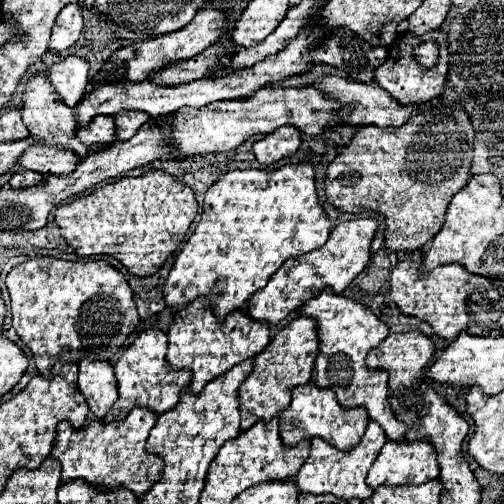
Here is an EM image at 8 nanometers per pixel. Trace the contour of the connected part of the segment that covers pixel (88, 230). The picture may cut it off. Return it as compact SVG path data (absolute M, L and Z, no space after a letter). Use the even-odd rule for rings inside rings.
M150 170L138 178L98 186L70 204L58 206L56 224L78 256L106 254L122 262L130 274L150 276L180 246L196 218L196 210L194 192L184 182L164 170Z

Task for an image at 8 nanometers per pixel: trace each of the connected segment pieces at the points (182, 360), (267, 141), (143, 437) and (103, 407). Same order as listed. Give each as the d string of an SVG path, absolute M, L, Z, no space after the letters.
M194 300L188 308L176 314L176 320L172 322L168 330L168 366L172 370L190 370L192 372L192 382L190 382L190 392L200 394L204 384L212 382L216 376L228 372L232 366L254 358L256 354L264 352L270 340L270 330L268 324L254 322L248 314L236 310L226 320L220 324L216 316L212 314L212 308L208 300Z
M282 126L254 144L256 160L264 166L272 166L282 158L294 156L300 148L300 132L292 126Z
M134 408L126 420L104 424L102 420L92 420L86 428L74 430L68 422L60 422L56 430L56 444L52 446L50 456L56 458L62 466L62 484L68 480L84 480L102 490L128 488L138 498L146 494L162 476L162 458L148 454L144 444L150 436L150 430L156 422L150 410Z
M80 360L78 362L78 388L84 394L90 412L104 418L110 406L118 400L118 384L110 362Z

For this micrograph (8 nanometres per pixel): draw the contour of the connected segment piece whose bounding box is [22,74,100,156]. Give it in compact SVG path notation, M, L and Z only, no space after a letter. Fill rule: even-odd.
M36 74L34 78L30 78L26 82L24 96L22 96L22 120L24 120L26 128L30 130L30 136L34 136L40 144L46 144L46 146L66 146L72 152L76 152L78 156L86 156L90 152L98 152L100 150L96 146L88 148L88 146L84 146L80 142L80 138L76 136L74 112L68 110L68 106L64 106L64 102L54 92L50 80L44 74Z

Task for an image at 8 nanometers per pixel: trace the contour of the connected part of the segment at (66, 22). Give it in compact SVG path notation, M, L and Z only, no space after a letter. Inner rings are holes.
M68 4L58 14L58 20L52 28L50 48L52 50L66 50L70 48L82 32L82 4Z

